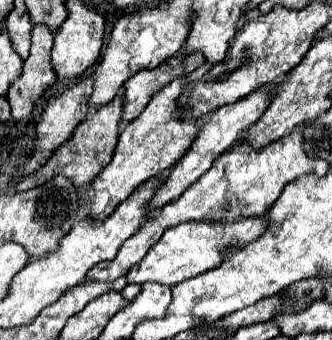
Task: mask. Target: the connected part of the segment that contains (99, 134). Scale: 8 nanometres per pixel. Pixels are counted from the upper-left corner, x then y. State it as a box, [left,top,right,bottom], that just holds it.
[16,98,122,192]

